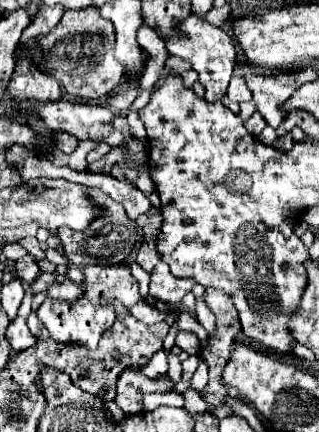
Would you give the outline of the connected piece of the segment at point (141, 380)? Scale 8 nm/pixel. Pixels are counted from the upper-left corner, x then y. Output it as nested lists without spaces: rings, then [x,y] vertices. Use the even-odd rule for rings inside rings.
[[[126,369],[118,377],[114,401],[126,415],[136,415],[136,411],[142,411],[144,393],[152,391],[174,391],[174,383],[168,373],[150,379],[142,373],[142,369]]]

